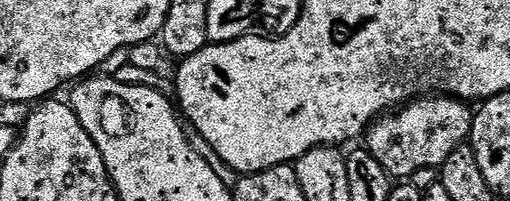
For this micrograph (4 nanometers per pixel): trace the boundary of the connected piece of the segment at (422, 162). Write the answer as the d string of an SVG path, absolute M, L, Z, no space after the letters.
M431 94L403 104L391 113L385 113L373 122L366 132L367 151L374 161L386 169L393 180L411 180L418 169L440 168L454 153L454 149L465 146L472 133L474 111L465 100L450 95Z

